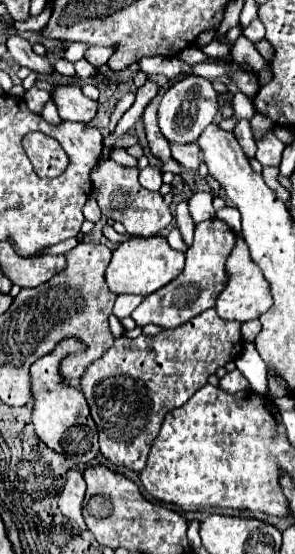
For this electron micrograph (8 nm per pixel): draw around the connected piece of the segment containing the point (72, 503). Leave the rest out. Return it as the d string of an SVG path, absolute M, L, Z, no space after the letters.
M68 469L66 485L64 485L62 493L60 493L58 507L66 517L70 517L74 523L78 523L80 529L86 529L84 519L82 519L84 493L86 493L86 483L84 483L82 473L78 469Z

